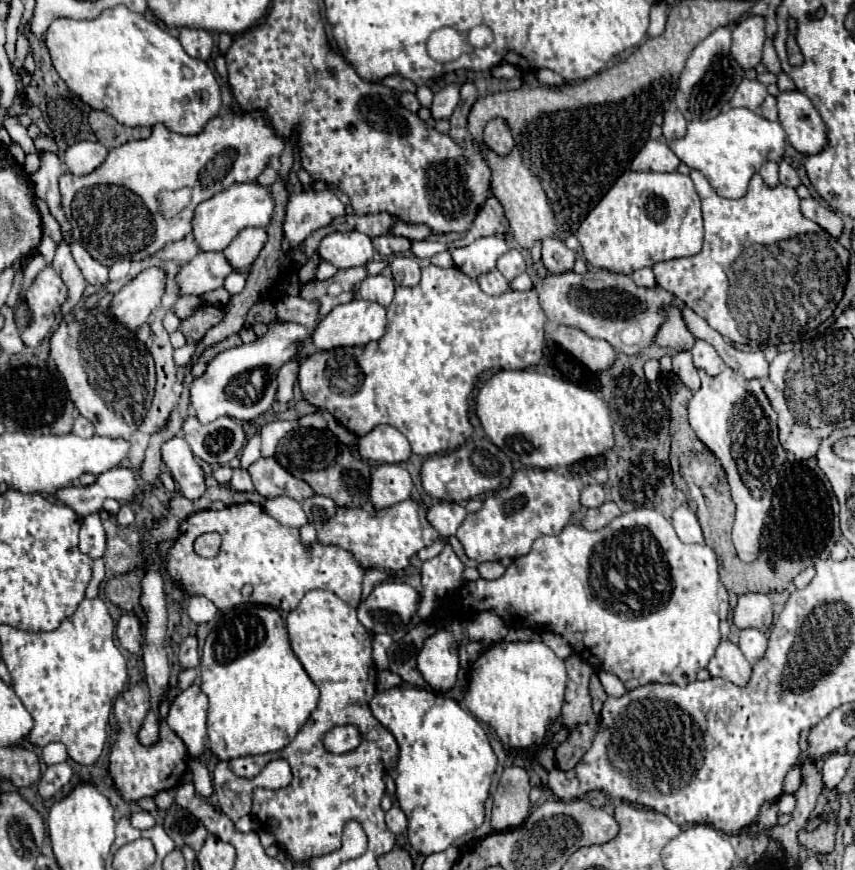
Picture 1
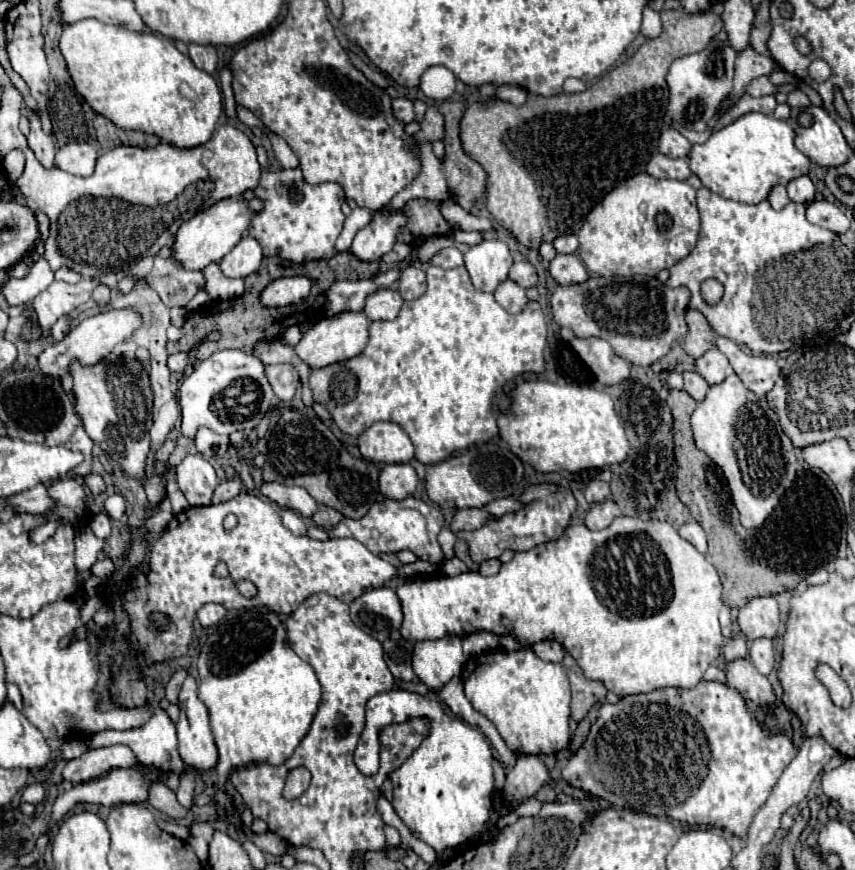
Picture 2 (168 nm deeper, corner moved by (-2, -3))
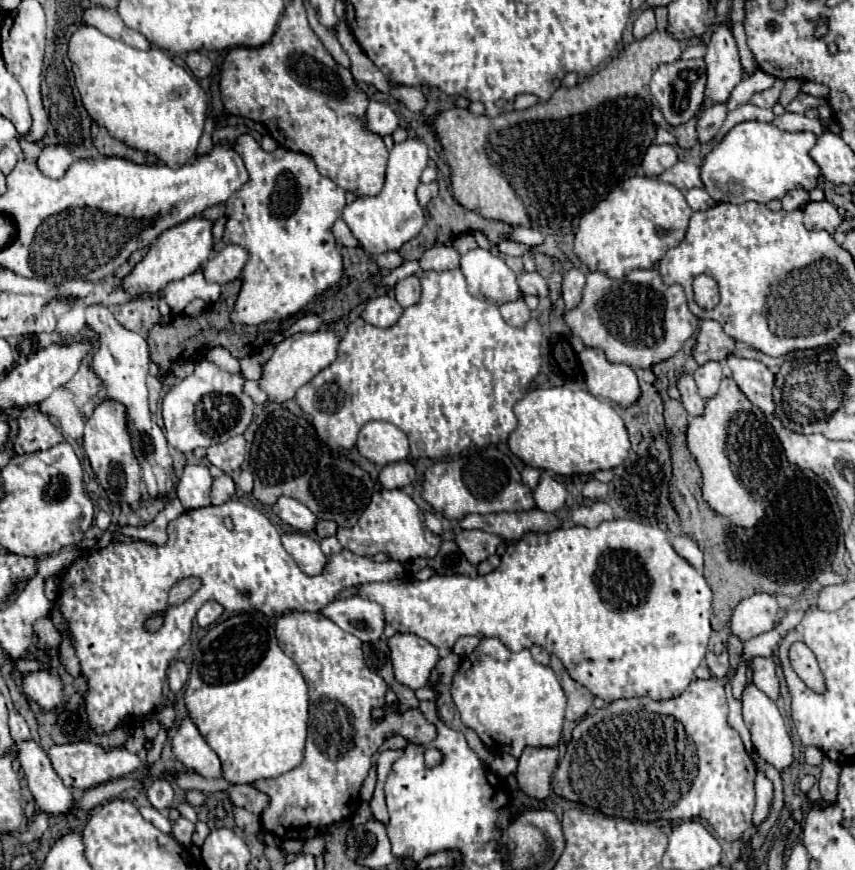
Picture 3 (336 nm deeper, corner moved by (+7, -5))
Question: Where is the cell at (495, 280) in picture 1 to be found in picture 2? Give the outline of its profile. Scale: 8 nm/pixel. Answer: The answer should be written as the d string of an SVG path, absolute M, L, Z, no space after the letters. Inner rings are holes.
M505 280L497 290L495 290L495 300L505 308L509 310L511 314L519 314L523 308L525 308L525 302L527 296L525 296L525 290L521 286L517 286L515 282L511 280Z

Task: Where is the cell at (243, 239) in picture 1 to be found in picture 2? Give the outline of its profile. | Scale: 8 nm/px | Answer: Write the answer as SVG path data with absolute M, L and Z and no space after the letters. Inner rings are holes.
M251 236L241 238L241 242L219 262L221 272L229 278L245 278L253 274L263 260L263 250L259 242Z

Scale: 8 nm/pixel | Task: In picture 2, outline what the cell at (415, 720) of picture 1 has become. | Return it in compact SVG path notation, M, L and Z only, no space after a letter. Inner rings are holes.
M389 690L383 694L373 696L367 702L367 724L365 732L379 732L389 724L395 722L405 722L411 716L429 716L431 718L431 732L429 736L421 742L421 746L407 758L407 762L393 770L389 776L393 782L393 808L403 820L403 824L427 846L431 846L435 852L443 852L445 848L455 848L463 842L469 841L473 836L479 836L487 830L487 820L491 816L491 800L495 792L495 782L493 782L493 752L491 744L483 736L483 732L477 726L469 726L461 718L453 716L437 698L427 698L409 690Z

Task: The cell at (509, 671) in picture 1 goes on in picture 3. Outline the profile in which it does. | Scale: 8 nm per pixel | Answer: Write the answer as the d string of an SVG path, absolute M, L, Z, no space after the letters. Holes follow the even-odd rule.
M484 638L480 646L460 664L454 680L452 680L452 700L460 712L462 722L476 730L482 742L488 746L488 750L494 756L510 754L518 758L524 748L556 748L562 738L562 726L564 726L564 708L566 708L566 696L560 688L556 674L550 666L538 664L530 650L512 652L508 646L504 646L496 638Z

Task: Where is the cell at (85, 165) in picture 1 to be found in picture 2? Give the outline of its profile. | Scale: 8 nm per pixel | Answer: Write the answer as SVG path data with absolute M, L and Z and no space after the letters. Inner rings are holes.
M69 142L63 148L57 150L55 166L59 170L65 170L75 176L91 176L95 162L97 162L97 150L87 142Z

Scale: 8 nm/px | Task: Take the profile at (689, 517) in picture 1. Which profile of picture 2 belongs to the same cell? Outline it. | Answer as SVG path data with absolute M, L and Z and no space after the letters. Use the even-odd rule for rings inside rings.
M687 522L679 528L681 538L685 538L687 542L691 542L697 550L701 550L701 554L707 554L707 538L703 528L697 522Z

